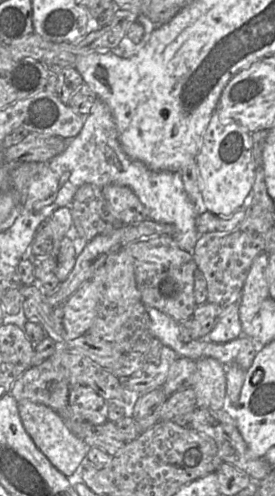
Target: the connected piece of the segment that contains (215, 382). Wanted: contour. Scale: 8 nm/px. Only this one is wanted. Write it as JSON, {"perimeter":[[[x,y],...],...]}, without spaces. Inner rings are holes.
{"perimeter":[[[213,357],[197,361],[192,388],[197,407],[221,410],[227,396],[226,367]]]}

